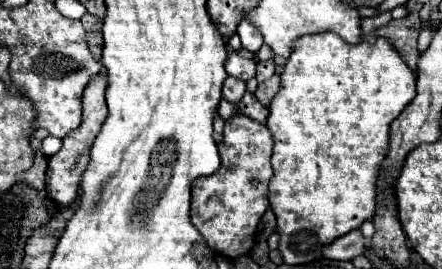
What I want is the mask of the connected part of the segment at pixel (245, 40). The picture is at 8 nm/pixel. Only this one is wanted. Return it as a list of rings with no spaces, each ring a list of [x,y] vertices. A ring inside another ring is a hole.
[[[241,20],[241,22],[239,22],[237,34],[239,34],[239,38],[241,38],[241,46],[243,46],[245,50],[249,50],[251,54],[257,54],[259,48],[263,46],[263,38],[261,38],[259,30],[255,30],[255,28],[251,26],[251,22],[247,22],[247,20]]]

